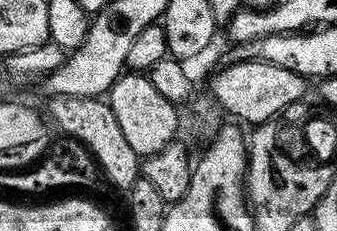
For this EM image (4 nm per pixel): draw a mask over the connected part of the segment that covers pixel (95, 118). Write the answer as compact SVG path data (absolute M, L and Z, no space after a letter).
M54 96L51 102L51 119L60 127L64 136L81 141L90 151L99 170L115 187L120 187L123 193L130 192L131 187L141 178L141 157L129 145L125 133L121 133L121 125L117 125L117 117L113 117L110 102L96 97L61 97Z

